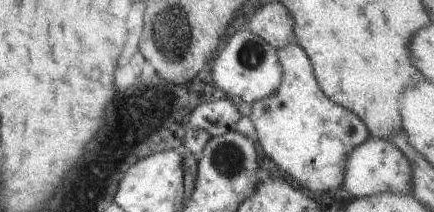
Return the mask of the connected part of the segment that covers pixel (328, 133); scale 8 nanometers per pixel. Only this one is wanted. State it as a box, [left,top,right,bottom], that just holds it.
[249,43,371,193]

